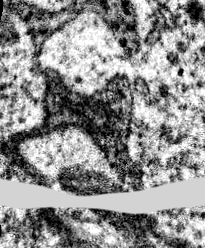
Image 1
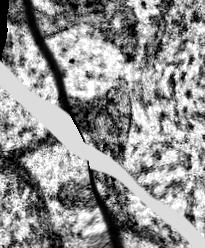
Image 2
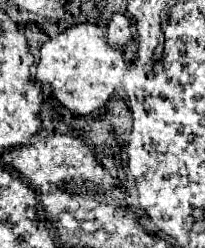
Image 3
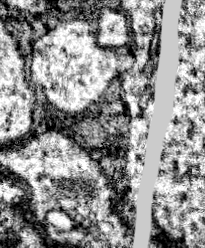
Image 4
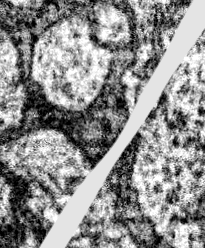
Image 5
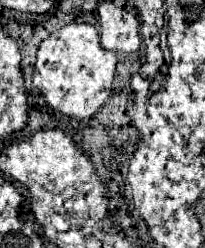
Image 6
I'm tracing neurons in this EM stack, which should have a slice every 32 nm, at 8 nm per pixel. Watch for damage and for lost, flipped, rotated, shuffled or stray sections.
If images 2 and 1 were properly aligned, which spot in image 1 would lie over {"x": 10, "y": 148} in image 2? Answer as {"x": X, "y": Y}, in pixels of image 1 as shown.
{"x": 0, "y": 137}

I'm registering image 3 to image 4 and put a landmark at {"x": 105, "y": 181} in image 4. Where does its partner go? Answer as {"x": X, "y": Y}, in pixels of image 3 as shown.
{"x": 107, "y": 182}

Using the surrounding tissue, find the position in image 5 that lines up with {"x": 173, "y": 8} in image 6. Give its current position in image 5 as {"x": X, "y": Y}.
{"x": 165, "y": 2}

